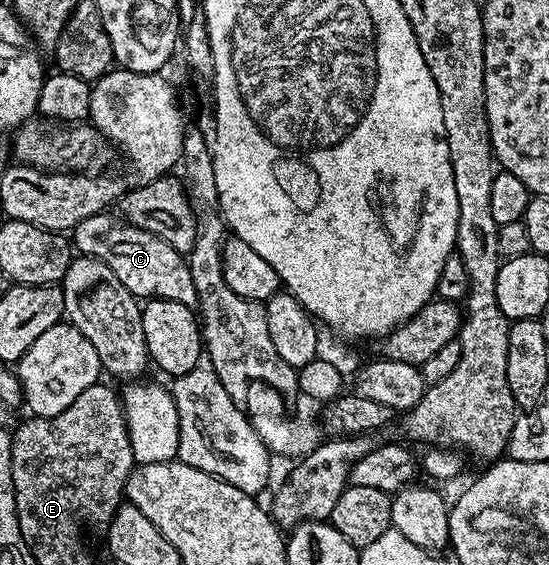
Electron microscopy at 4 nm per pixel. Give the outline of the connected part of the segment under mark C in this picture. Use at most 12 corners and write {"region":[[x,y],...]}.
{"region":[[103,211],[71,229],[79,255],[134,297],[195,309],[185,253]]}

